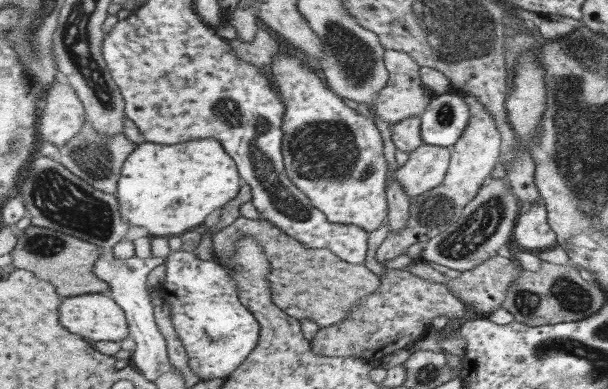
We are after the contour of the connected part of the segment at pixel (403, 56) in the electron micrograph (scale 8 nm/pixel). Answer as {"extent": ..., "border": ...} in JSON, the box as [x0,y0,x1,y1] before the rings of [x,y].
{"extent":[375,50,436,125],"border":[[[386,50],[386,67],[390,73],[390,79],[383,90],[375,96],[375,105],[379,117],[388,124],[397,125],[409,117],[419,117],[427,109],[427,106],[436,96],[435,92],[421,78],[419,71],[420,65],[413,59],[409,53],[395,50]]]}

